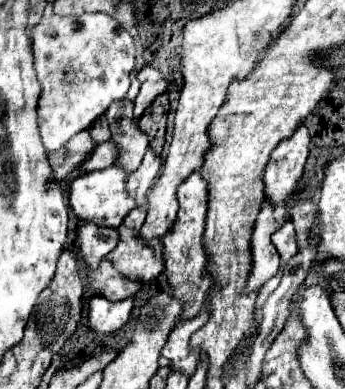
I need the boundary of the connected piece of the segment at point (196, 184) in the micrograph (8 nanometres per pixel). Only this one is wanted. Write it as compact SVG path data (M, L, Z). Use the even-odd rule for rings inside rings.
M194 172L188 180L180 184L178 190L178 202L180 210L176 216L176 222L168 234L162 238L162 256L164 256L164 274L168 278L168 284L174 290L174 298L182 302L182 314L180 322L194 318L200 308L204 306L206 292L210 288L210 278L206 278L206 254L202 248L202 234L204 234L204 224L206 224L206 182L198 172Z

